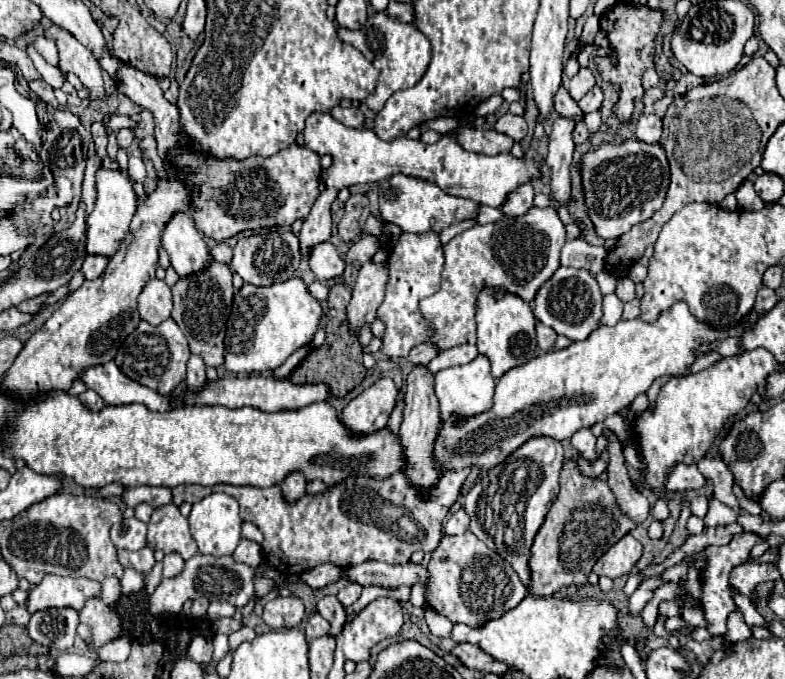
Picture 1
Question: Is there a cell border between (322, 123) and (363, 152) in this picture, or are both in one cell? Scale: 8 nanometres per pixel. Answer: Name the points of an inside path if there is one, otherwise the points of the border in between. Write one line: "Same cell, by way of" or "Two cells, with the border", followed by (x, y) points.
Same cell, by way of (351, 140)

